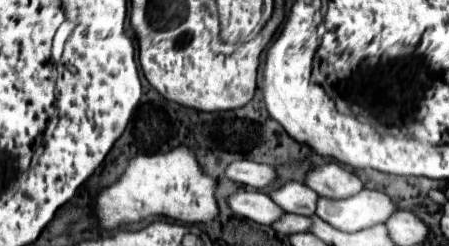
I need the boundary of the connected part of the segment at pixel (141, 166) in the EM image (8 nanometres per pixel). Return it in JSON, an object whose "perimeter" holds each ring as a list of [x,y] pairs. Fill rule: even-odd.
{"perimeter":[[[177,147],[177,151],[169,151],[165,155],[133,157],[121,179],[99,193],[97,215],[101,225],[107,229],[135,223],[149,215],[167,215],[185,223],[205,223],[219,215],[213,193],[215,181],[209,179],[209,175],[201,175],[201,167],[197,167],[193,151]]]}

